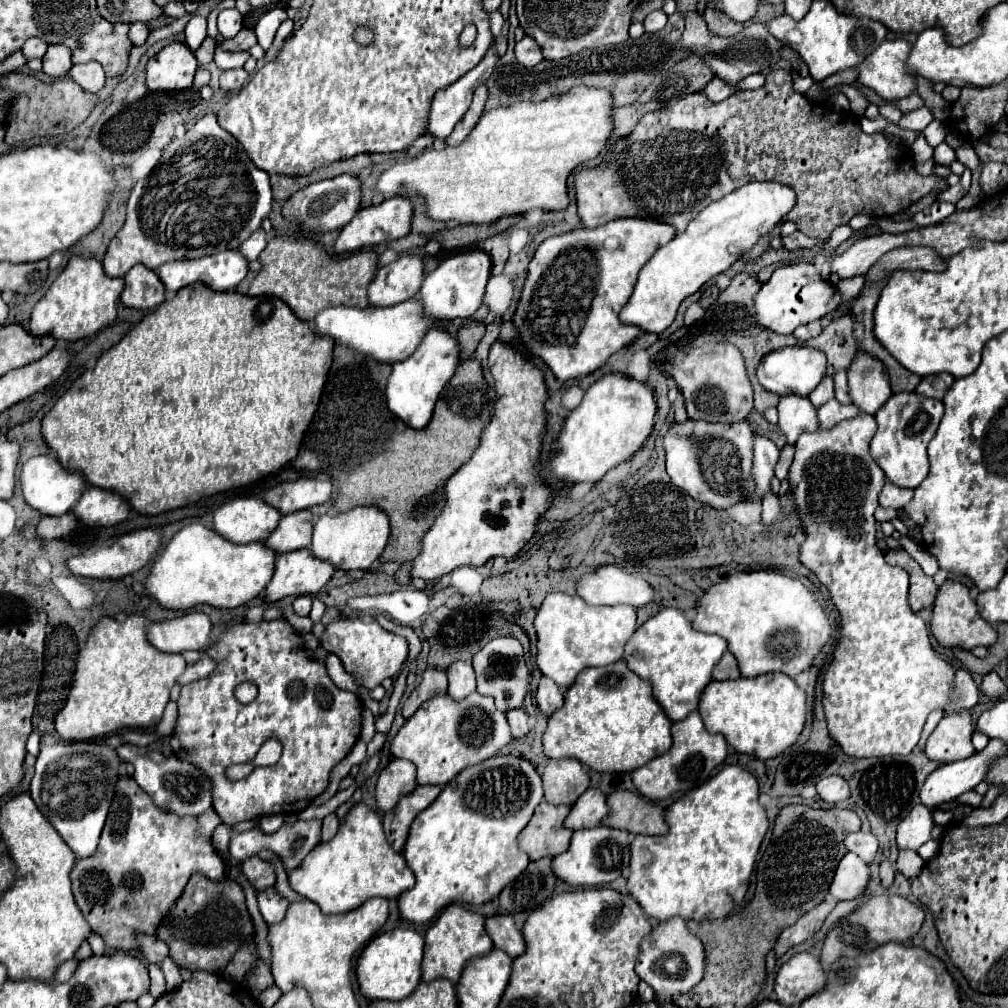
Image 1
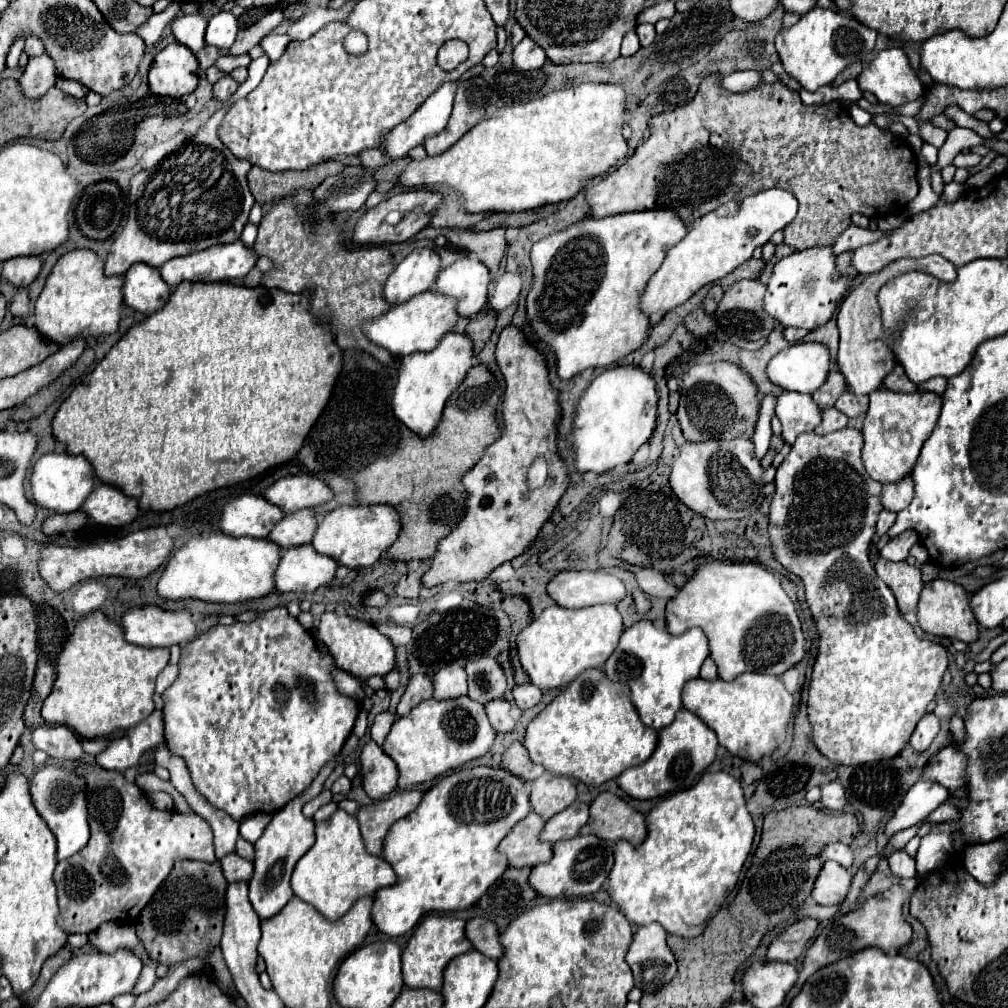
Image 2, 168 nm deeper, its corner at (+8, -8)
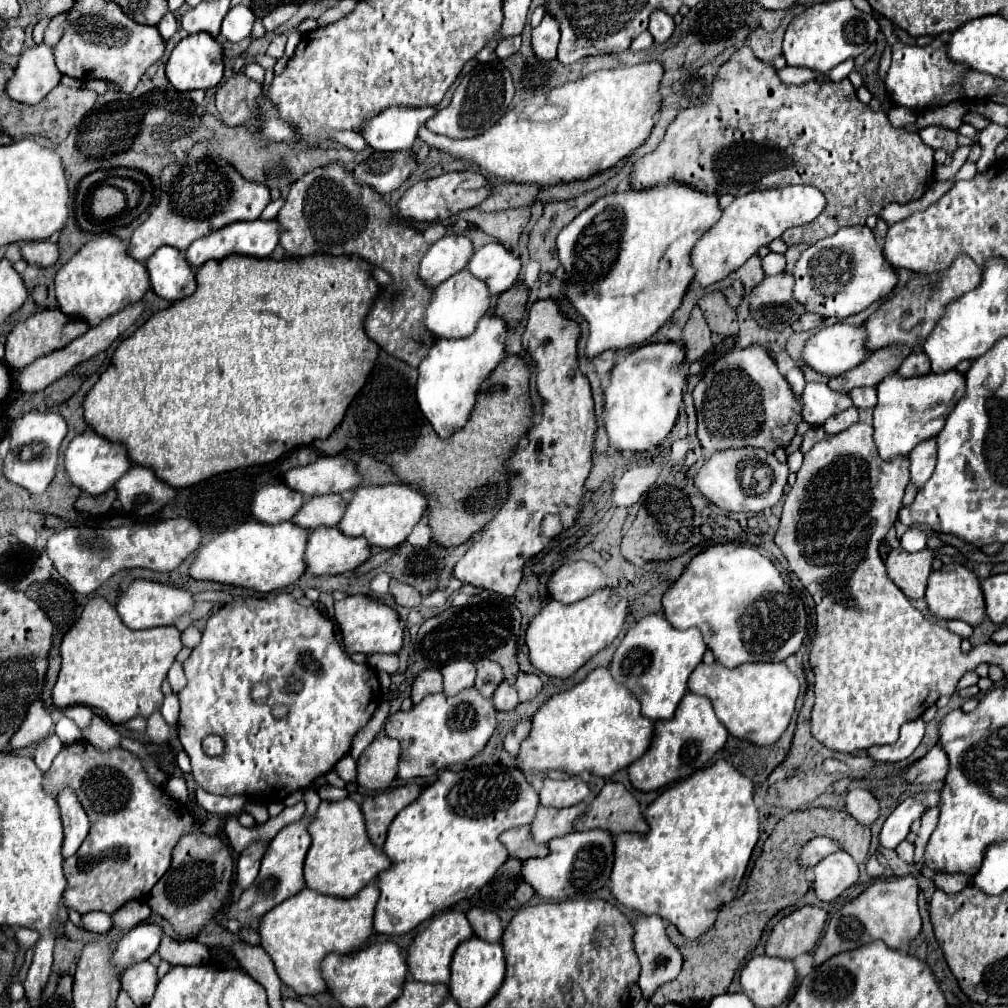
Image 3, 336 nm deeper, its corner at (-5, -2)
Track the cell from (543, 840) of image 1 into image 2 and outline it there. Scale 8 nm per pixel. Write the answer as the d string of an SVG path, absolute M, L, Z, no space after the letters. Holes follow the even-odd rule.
M529 812L503 838L497 850L507 856L509 866L525 868L525 866L537 866L541 862L551 860L553 856L551 844L539 840L539 832L543 830L543 826L545 826L545 820L539 814Z

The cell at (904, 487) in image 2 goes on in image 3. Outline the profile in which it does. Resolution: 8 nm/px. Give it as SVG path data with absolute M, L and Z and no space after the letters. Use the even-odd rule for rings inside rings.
M936 440L922 442L922 446L916 446L914 452L910 452L910 482L920 490L926 480L930 480L936 466Z

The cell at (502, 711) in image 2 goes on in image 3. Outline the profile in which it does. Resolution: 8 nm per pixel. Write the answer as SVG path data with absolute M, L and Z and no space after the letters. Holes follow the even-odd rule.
M502 682L502 686L498 686L498 690L494 692L492 700L494 700L496 710L500 710L500 712L510 712L510 710L516 710L516 706L520 704L516 688L514 688L514 686L510 686L508 682Z

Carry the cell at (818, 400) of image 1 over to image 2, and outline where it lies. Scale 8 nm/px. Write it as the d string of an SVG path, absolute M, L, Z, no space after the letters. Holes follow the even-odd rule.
M831 372L829 374L829 378L827 378L827 382L819 388L819 390L815 390L811 396L813 396L813 400L817 402L817 406L821 408L821 410L825 410L825 408L831 408L833 404L835 404L835 400L845 392L847 388L845 388L845 378L841 376L841 372Z

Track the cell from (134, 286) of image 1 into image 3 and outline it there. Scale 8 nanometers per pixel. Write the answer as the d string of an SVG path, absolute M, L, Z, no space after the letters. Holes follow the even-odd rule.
M170 246L158 248L146 260L146 268L150 274L150 288L164 300L182 300L196 290L194 272L186 266L180 250Z

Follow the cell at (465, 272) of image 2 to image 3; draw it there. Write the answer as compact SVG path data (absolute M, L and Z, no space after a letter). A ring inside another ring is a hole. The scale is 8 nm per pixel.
M492 242L472 254L466 270L472 276L482 278L490 294L502 294L516 282L520 272L520 260L504 246Z

